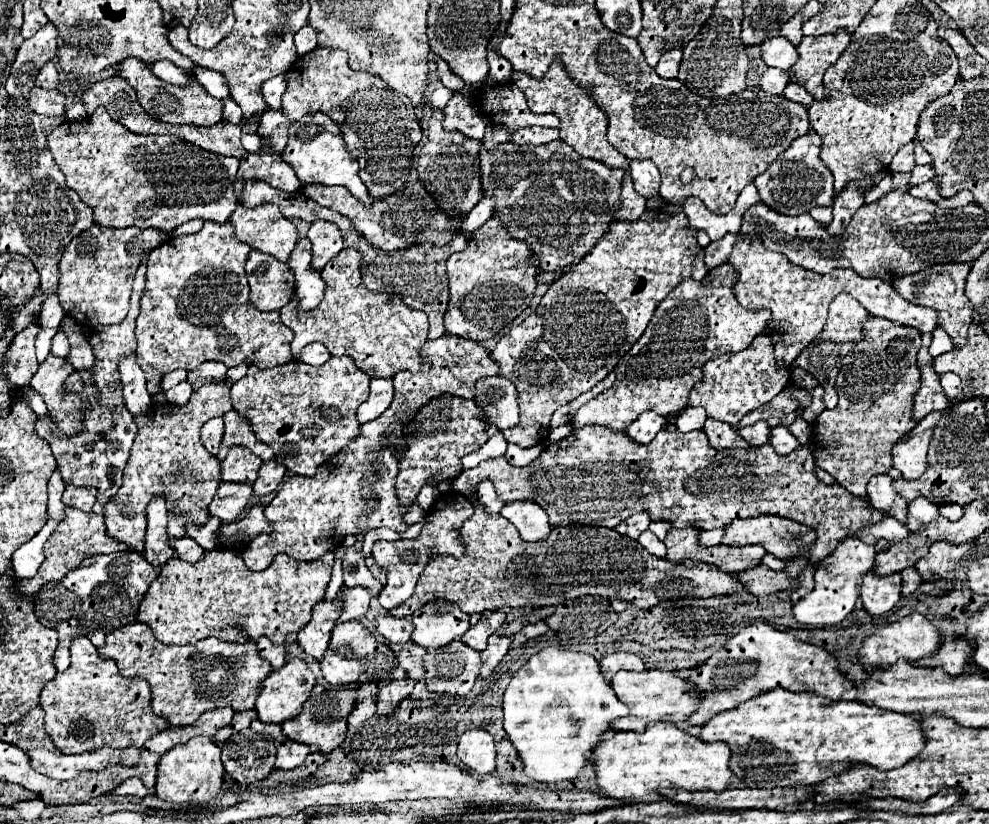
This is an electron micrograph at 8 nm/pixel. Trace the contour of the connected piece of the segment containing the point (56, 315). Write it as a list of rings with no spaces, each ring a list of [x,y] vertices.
[[[42,302],[42,310],[40,310],[42,328],[58,328],[64,316],[66,316],[66,312],[60,306],[60,302]]]

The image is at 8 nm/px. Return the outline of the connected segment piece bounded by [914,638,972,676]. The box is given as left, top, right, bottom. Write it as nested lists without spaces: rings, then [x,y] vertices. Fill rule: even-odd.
[[[956,638],[952,642],[944,642],[938,650],[938,654],[930,656],[930,658],[920,658],[918,662],[914,662],[914,666],[926,666],[926,668],[934,668],[940,666],[946,674],[950,676],[960,676],[968,664],[972,656],[972,646],[966,638]]]

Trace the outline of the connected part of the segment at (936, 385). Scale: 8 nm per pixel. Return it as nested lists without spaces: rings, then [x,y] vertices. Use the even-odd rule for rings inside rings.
[[[922,334],[922,348],[918,350],[918,368],[922,374],[922,386],[914,396],[914,412],[912,418],[918,422],[922,416],[926,416],[932,410],[940,410],[946,406],[948,398],[944,398],[944,390],[940,386],[938,374],[934,372],[934,358],[928,352],[928,346],[932,342],[932,334]]]

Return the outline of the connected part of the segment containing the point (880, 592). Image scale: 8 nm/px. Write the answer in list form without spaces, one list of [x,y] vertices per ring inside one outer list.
[[[868,572],[860,586],[860,600],[868,614],[872,616],[886,614],[900,600],[900,574],[880,578]]]

